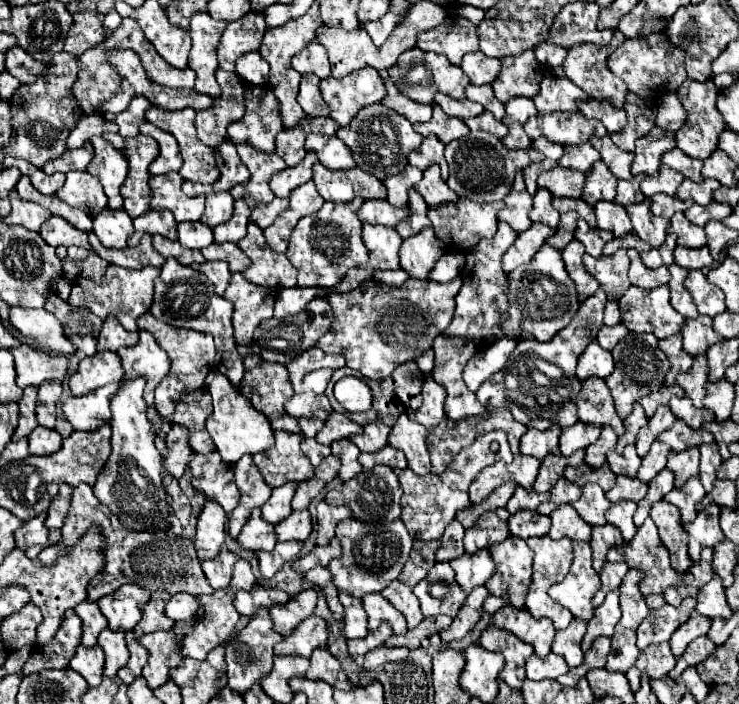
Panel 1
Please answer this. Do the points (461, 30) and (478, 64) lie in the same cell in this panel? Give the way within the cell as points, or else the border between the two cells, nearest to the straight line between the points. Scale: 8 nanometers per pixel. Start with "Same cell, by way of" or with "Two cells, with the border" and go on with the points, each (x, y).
Two cells, with the border (460, 66), (462, 63), (462, 58), (466, 54), (474, 53), (480, 50)

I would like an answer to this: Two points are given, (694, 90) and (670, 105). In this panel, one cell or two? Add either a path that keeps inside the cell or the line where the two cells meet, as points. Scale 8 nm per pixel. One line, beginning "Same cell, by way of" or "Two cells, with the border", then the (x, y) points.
Two cells, with the border (675, 133), (682, 129), (683, 125), (686, 125), (688, 121), (688, 113), (685, 107), (683, 107), (677, 92)

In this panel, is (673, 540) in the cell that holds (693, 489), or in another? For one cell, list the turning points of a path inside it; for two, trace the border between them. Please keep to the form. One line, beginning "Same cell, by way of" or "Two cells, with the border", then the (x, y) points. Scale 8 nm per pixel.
Two cells, with the border (663, 500), (665, 500), (667, 503), (670, 503), (671, 505), (674, 505), (679, 510), (680, 522), (683, 524)

